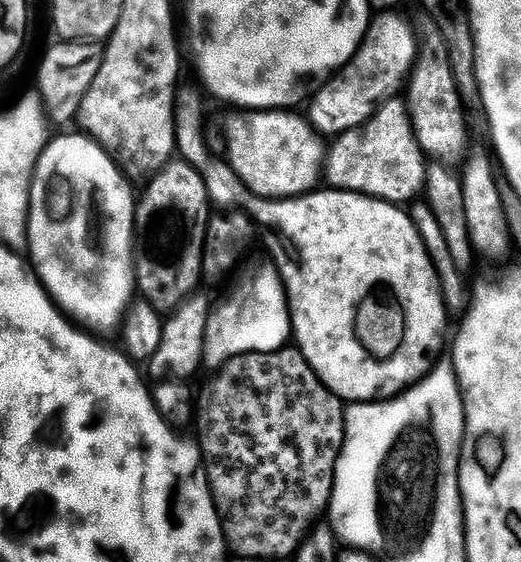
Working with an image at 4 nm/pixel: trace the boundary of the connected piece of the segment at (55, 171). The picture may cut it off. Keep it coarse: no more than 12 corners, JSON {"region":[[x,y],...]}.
{"region":[[82,133],[30,189],[34,273],[102,333],[136,293],[131,182]]}

